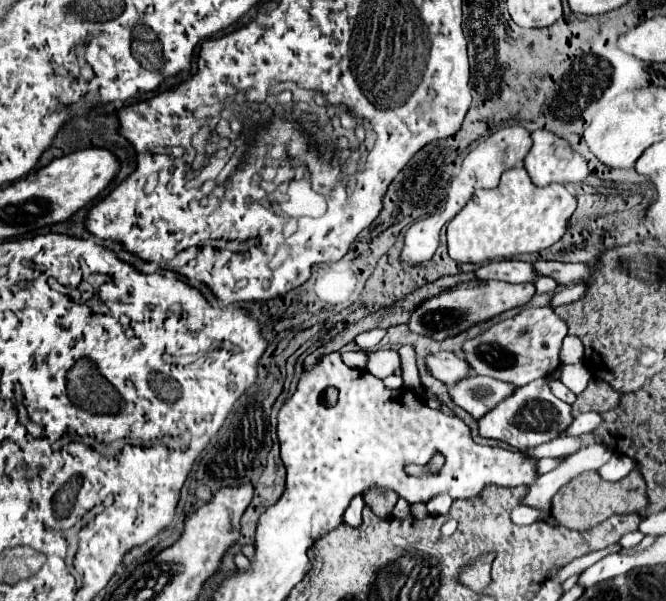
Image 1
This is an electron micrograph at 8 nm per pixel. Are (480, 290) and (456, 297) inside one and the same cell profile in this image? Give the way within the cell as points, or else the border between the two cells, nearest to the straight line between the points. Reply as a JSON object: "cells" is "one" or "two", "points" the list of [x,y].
{"cells":"one","points":[[468,296]]}

